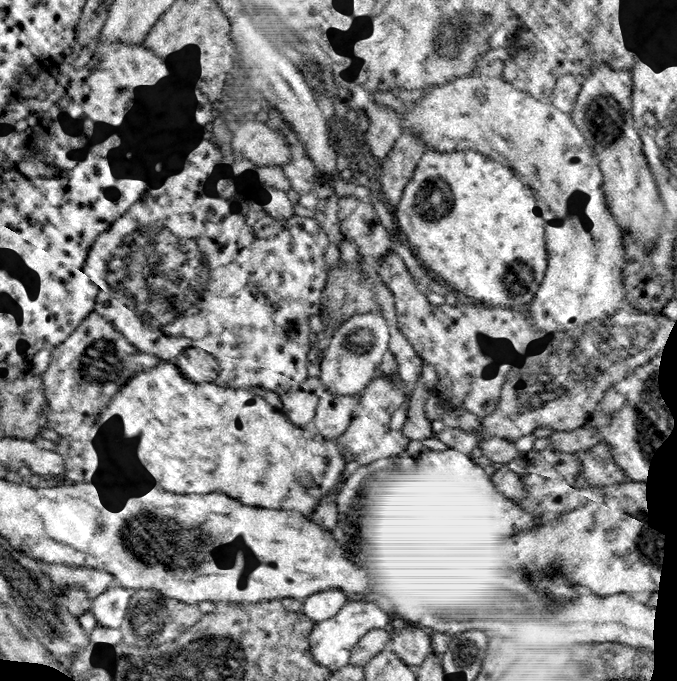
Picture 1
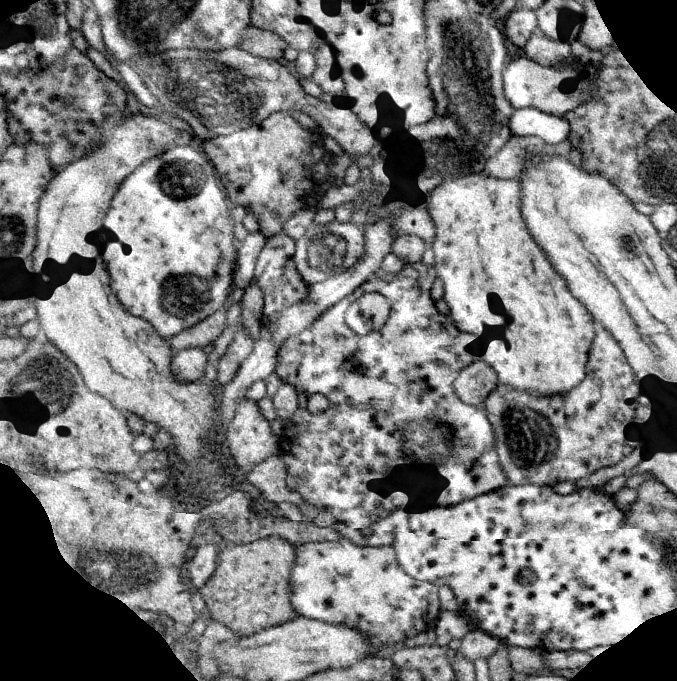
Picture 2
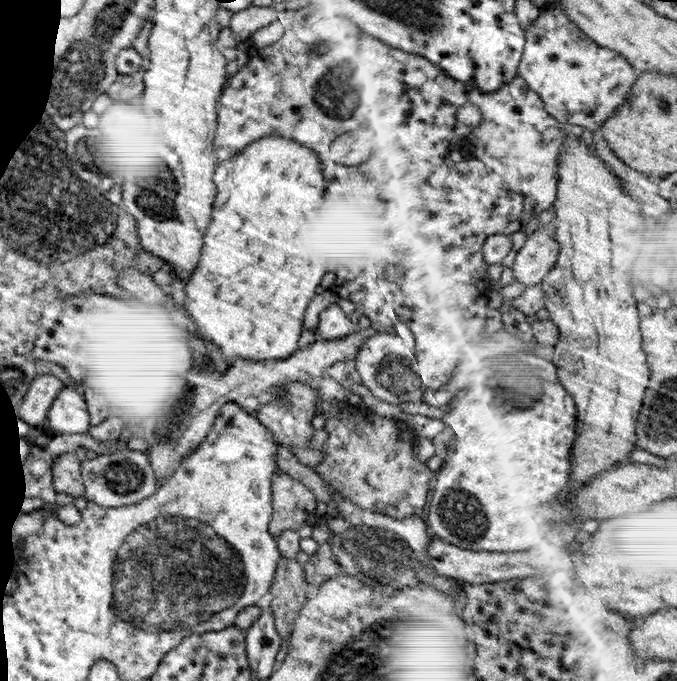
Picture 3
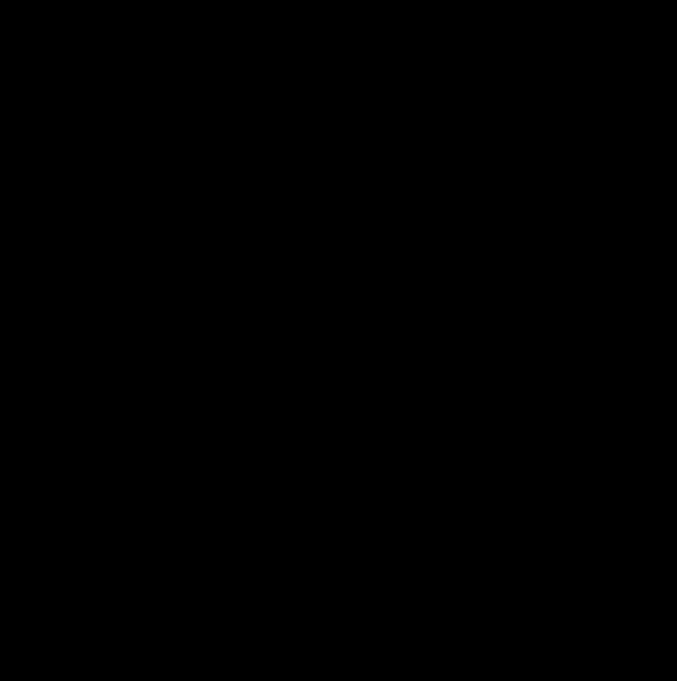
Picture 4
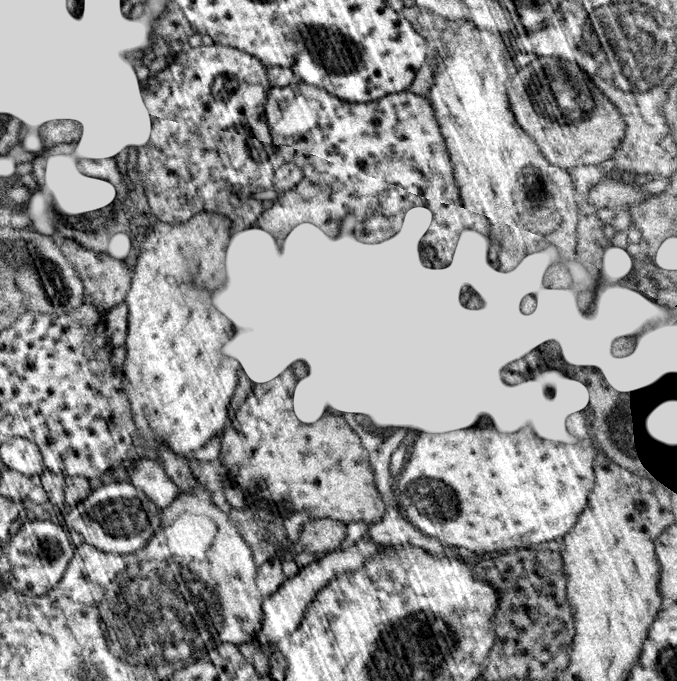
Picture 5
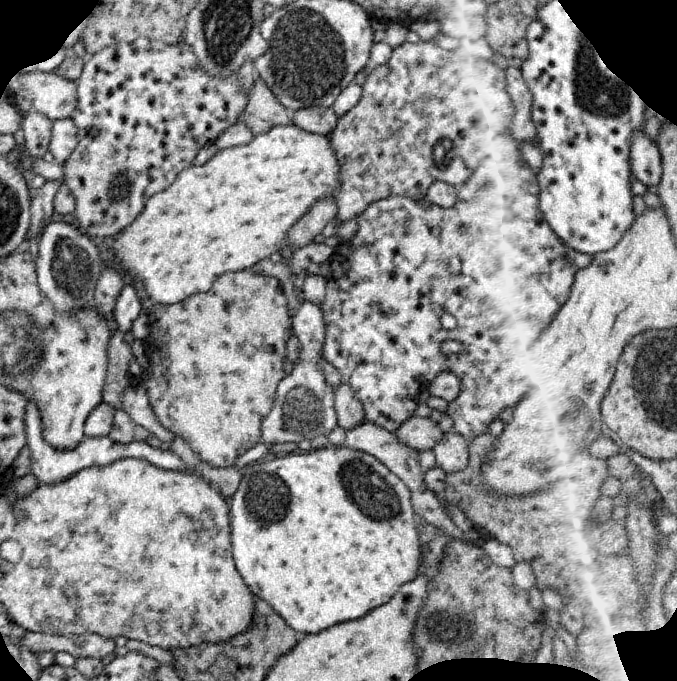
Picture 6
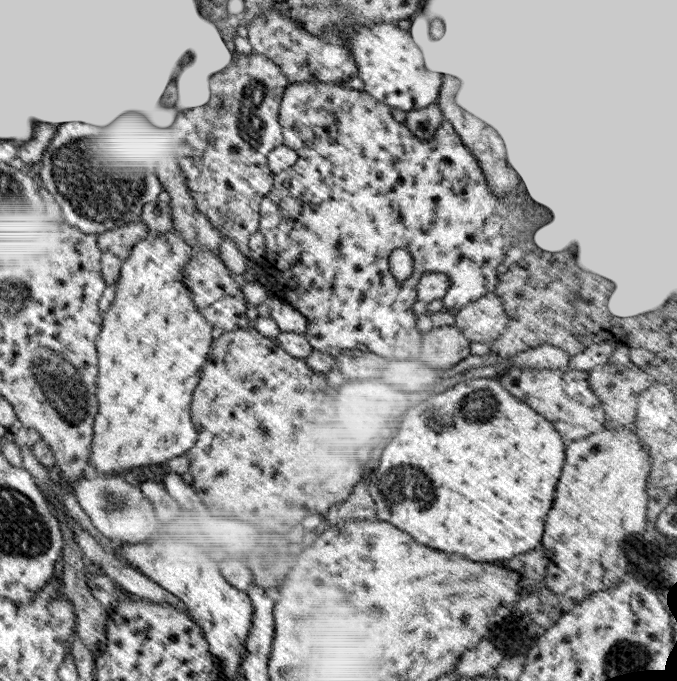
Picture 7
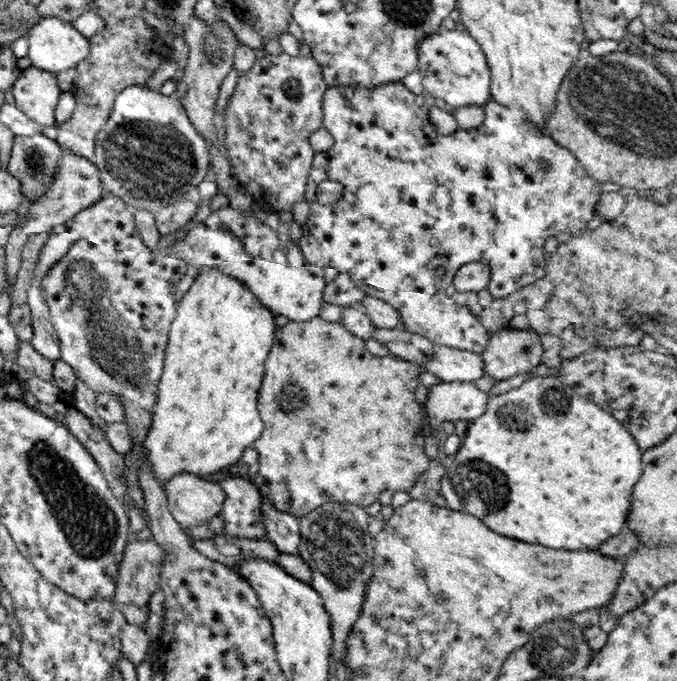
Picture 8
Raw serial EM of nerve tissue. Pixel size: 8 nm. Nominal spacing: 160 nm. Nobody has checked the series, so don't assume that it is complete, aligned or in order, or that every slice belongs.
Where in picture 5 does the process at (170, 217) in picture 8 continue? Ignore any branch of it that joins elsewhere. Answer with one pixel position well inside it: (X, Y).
(105, 280)

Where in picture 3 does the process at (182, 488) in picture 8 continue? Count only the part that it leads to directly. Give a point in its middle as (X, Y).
(114, 480)

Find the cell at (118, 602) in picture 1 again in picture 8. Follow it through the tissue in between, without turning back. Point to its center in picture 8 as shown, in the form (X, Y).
(147, 153)

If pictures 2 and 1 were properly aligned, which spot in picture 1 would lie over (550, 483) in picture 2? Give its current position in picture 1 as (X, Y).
(61, 351)

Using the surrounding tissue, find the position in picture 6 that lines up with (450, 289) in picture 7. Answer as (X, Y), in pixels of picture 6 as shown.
(452, 399)

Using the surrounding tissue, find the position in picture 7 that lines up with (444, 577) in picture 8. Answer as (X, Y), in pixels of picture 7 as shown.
(375, 583)

